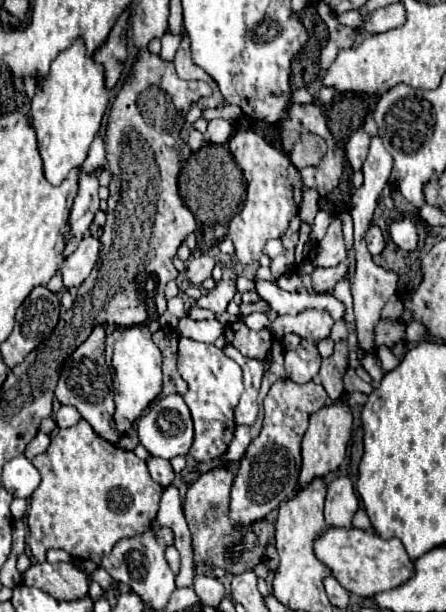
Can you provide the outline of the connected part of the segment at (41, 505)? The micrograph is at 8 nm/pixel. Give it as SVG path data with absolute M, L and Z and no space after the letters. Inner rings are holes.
M80 419L74 427L58 429L46 453L34 457L34 467L40 471L42 483L32 493L32 503L28 513L28 529L30 529L28 545L32 555L40 563L46 561L48 549L64 549L72 557L90 559L96 565L100 565L102 557L110 553L120 539L132 537L134 533L142 533L142 529L146 529L146 525L158 513L162 487L150 477L146 461L138 459L132 451L120 449L102 439L100 435L96 435L96 431L84 419Z

